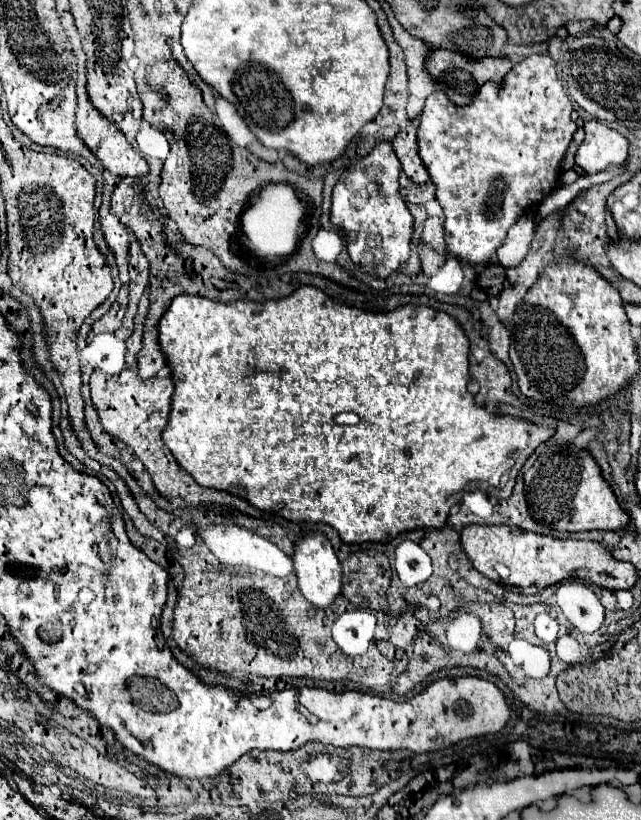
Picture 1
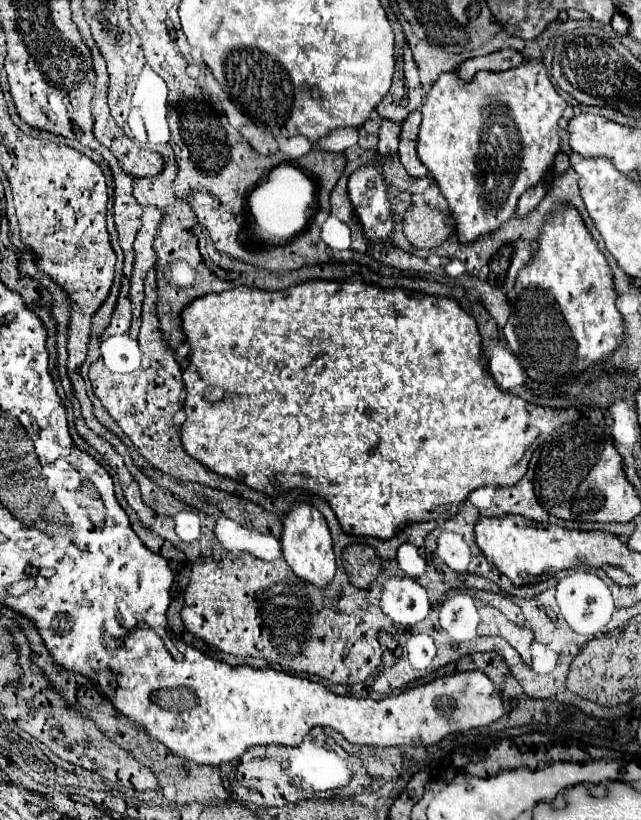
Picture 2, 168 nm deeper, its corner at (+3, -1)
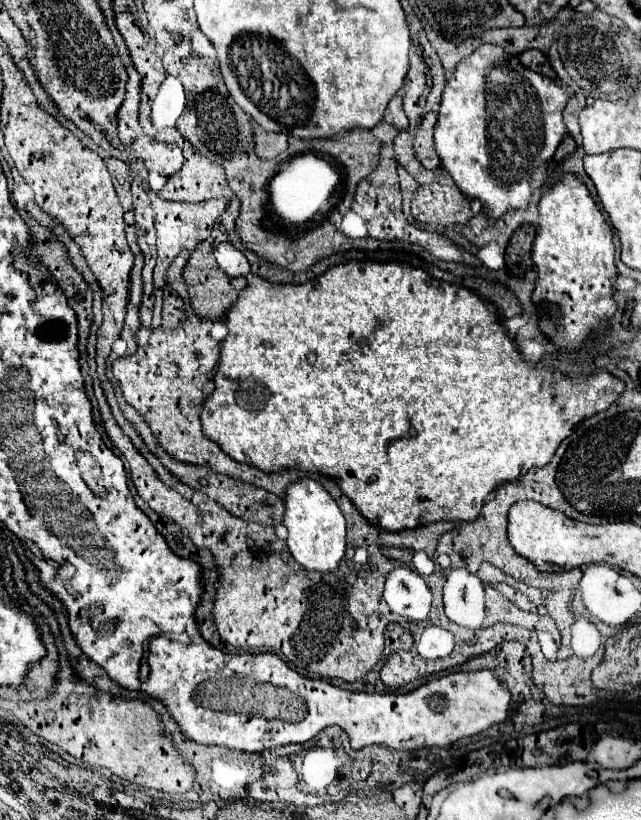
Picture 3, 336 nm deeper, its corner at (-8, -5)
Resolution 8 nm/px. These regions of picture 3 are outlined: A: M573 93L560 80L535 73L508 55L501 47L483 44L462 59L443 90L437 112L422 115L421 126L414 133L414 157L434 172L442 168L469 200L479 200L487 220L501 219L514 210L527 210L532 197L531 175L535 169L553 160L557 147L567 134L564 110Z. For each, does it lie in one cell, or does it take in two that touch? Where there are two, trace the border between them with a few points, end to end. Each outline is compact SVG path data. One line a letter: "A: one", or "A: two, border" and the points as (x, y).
A: two, border (437, 112), (433, 128), (433, 150), (438, 157), (441, 167)

